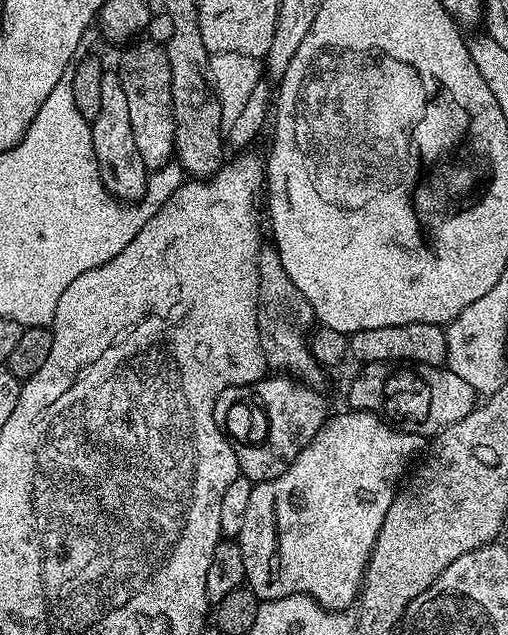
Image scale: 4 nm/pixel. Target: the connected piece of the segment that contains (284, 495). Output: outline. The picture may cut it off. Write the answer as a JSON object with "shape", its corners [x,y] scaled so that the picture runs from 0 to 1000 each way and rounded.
{"shape":[[[683,649],[669,650],[663,657],[661,652],[648,655],[646,661],[638,665],[638,671],[626,679],[626,685],[618,685],[618,691],[610,691],[610,698],[591,712],[587,723],[579,723],[579,729],[571,729],[571,735],[563,742],[555,742],[555,748],[547,748],[547,754],[508,757],[496,765],[492,794],[484,797],[484,817],[476,824],[476,836],[469,850],[476,861],[484,921],[504,934],[512,946],[551,946],[581,934],[598,934],[606,940],[616,940],[638,959],[677,962],[703,945],[709,935],[709,924],[717,918],[717,901],[724,891],[724,876],[732,872],[732,863],[744,849],[752,817],[760,817],[760,805],[768,805],[768,792],[780,784],[783,765],[797,746],[805,743],[803,731],[825,717],[833,701],[837,706],[839,694],[833,688],[813,682],[793,682],[789,676],[766,669],[746,650]]]}

